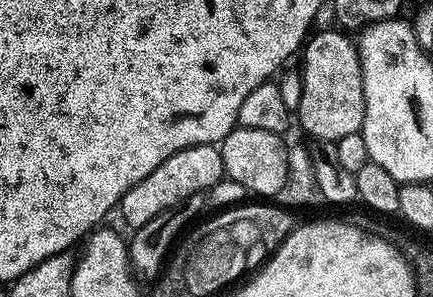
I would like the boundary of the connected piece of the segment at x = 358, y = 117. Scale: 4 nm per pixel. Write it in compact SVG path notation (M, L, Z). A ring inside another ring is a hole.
M330 30L330 31L314 31L312 35L306 39L303 45L303 57L305 61L299 65L299 71L301 74L301 97L299 98L299 106L297 107L295 116L296 119L301 119L301 124L310 132L314 137L312 138L317 142L336 142L339 138L347 138L347 134L355 134L360 132L363 122L365 121L365 95L363 94L363 78L361 77L361 54L356 43L353 44L345 36L346 33L341 30Z

